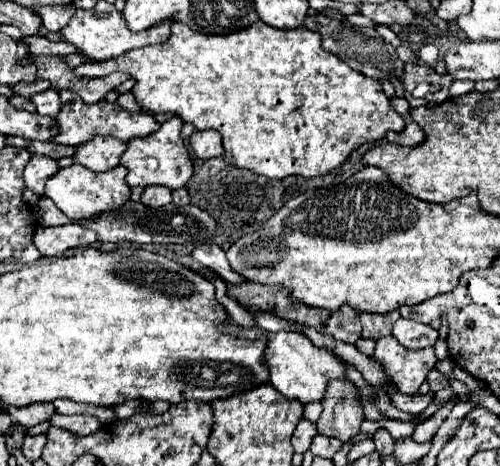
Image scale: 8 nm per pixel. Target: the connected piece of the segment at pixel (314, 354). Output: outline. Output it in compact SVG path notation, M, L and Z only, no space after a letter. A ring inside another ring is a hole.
M229 324L223 326L223 330L229 330L235 336L245 336L245 338L257 338L261 334L265 334L269 338L267 348L265 348L265 362L269 366L271 372L271 384L289 400L299 400L301 404L309 404L309 402L321 402L327 394L327 386L329 380L349 380L345 366L341 364L341 360L333 358L333 354L313 346L313 342L309 342L303 334L297 332L265 332L261 328L255 326L255 330L239 330L237 326Z

